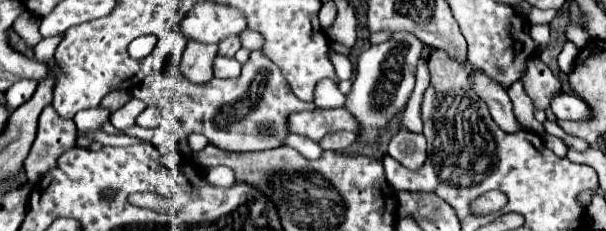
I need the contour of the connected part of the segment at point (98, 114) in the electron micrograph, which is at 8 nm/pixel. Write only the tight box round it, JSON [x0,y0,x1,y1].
[73,106,111,133]

